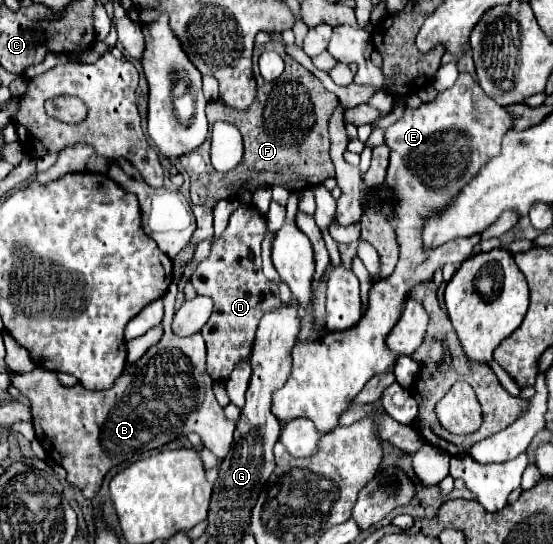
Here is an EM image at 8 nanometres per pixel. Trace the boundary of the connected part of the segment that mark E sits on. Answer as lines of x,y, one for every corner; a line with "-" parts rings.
460,74
458,82
440,92
432,102
422,104
416,110
406,108
404,116
386,128
386,144
390,146
386,184
394,188
398,200
394,228
400,244
400,260
386,280
372,284
368,292
368,312
356,326
342,332
328,332
312,344
298,342
294,346
292,374
288,382
274,392
272,400
272,412
278,420
310,418
320,432
328,432
336,428
338,416
374,374
394,370
398,354
386,348
386,336
398,322
410,288
430,280
434,272
448,262
460,266
472,256
474,244
480,242
480,236
472,236
424,252
420,240
422,220
444,208
448,200
474,178
480,166
500,154
502,136
510,128
512,116
486,96
470,74

